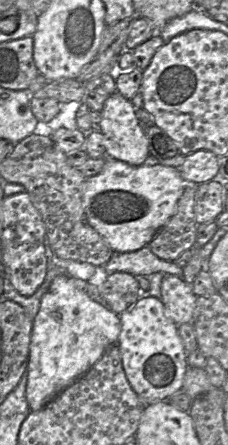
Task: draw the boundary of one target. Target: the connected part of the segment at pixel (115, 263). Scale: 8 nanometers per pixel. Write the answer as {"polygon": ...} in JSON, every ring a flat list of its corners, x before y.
{"polygon":[[149,246,134,252,114,252,110,260,103,266,105,273,129,273,135,277,148,277,153,273,164,273,183,278,183,270,173,261,165,261,155,256]]}

